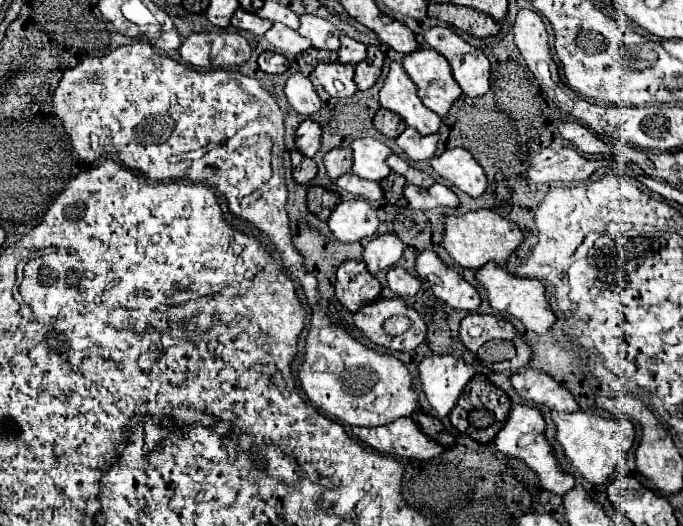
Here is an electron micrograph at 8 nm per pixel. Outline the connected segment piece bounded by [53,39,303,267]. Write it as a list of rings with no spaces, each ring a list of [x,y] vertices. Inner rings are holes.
[[[141,39],[133,45],[125,45],[125,47],[117,47],[115,51],[111,51],[109,55],[105,57],[87,57],[83,59],[77,67],[73,69],[67,69],[57,91],[53,93],[53,111],[55,115],[63,121],[63,127],[65,127],[65,133],[71,137],[73,141],[73,149],[77,151],[77,155],[83,159],[83,161],[97,161],[101,157],[111,157],[111,159],[119,159],[127,169],[135,171],[135,173],[141,173],[145,175],[147,179],[151,181],[163,181],[163,179],[191,179],[193,183],[209,183],[209,187],[213,187],[219,195],[223,195],[229,203],[229,209],[231,213],[235,213],[237,217],[249,221],[251,225],[255,225],[257,229],[261,229],[269,239],[271,243],[281,249],[281,255],[283,255],[283,265],[289,265],[289,267],[295,267],[295,265],[303,265],[303,255],[293,247],[291,243],[291,227],[289,227],[289,217],[287,217],[287,211],[285,211],[285,201],[287,201],[287,185],[285,185],[285,175],[279,175],[279,171],[275,171],[273,167],[273,155],[275,151],[283,153],[285,151],[285,125],[283,125],[283,111],[279,109],[277,101],[273,95],[269,95],[257,79],[251,79],[247,75],[241,75],[237,71],[223,71],[223,73],[211,73],[211,71],[197,71],[197,69],[189,68],[187,65],[177,63],[165,55],[159,55],[147,39]],[[253,195],[253,203],[247,203],[247,209],[243,209],[241,205],[245,201],[249,201],[249,197]]]

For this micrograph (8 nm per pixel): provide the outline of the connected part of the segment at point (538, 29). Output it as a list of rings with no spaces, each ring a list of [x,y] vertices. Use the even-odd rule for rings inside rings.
[[[521,9],[513,25],[513,31],[515,31],[515,45],[521,51],[523,59],[527,61],[529,69],[535,69],[535,73],[539,73],[539,63],[555,65],[549,53],[549,41],[543,19],[535,11]]]

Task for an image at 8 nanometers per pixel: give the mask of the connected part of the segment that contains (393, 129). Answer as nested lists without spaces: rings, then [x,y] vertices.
[[[379,109],[373,123],[375,123],[377,131],[381,131],[385,137],[393,137],[393,139],[399,137],[407,127],[405,121],[397,113],[393,113],[389,109]]]

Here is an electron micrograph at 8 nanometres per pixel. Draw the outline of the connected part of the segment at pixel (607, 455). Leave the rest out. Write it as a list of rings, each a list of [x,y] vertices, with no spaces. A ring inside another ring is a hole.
[[[575,411],[575,413],[551,413],[557,425],[557,439],[565,451],[565,457],[571,465],[593,485],[601,485],[607,477],[615,471],[617,463],[625,459],[633,441],[635,441],[635,427],[629,419],[605,419],[589,411]]]

